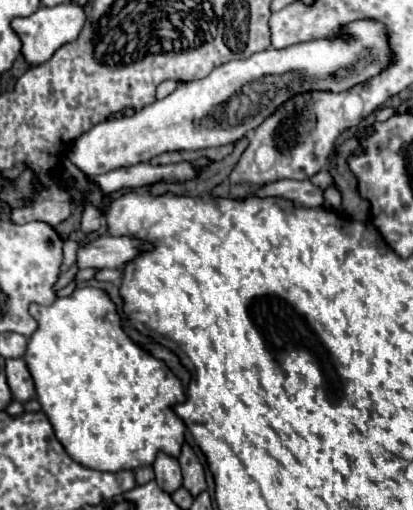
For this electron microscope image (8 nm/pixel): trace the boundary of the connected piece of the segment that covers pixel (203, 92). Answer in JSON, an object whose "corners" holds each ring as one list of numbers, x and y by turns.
{"corners":[[356,20,342,28,342,32,352,34,354,40,344,42,340,38,336,40,312,40,288,46,284,50,268,48,264,52,258,52,246,60,232,60,218,68,214,68,206,78,194,80,194,82,180,82,178,88,168,94,162,100,152,102,150,106,144,106,142,110,134,112,132,116,122,118,110,118,94,128,90,128,86,134,78,136,72,142,70,148,70,162,80,168,86,176,94,178,100,174,106,174,110,170,132,166,138,162,148,162,150,158,172,152,172,150,202,150,210,146,224,146,240,140,244,134,254,130,268,118,282,102,286,102,290,96,308,92,308,90,330,90,330,92,342,92,348,90,360,82,366,82,368,78,376,76,388,62,390,62,390,50,384,34,384,26,374,20]]}

